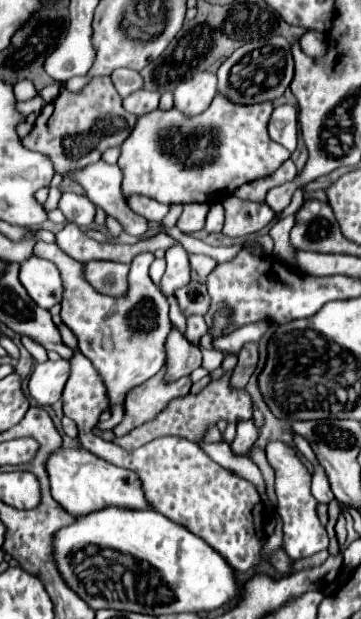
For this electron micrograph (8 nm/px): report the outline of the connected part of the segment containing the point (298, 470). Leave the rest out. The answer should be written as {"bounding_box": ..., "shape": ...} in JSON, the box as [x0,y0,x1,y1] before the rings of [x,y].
{"bounding_box":[266,441,328,559],"shape":[[[270,441],[266,445],[266,459],[270,467],[276,473],[276,495],[278,495],[278,513],[284,521],[284,549],[290,559],[302,559],[310,557],[322,549],[328,547],[328,535],[326,529],[320,525],[318,515],[316,515],[316,505],[318,501],[310,493],[310,483],[312,475],[310,471],[302,465],[302,461],[296,455],[296,449],[282,443],[282,441]]]}

